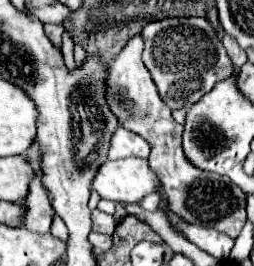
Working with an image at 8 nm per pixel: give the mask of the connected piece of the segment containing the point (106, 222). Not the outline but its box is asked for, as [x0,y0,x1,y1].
[92,209,118,235]

